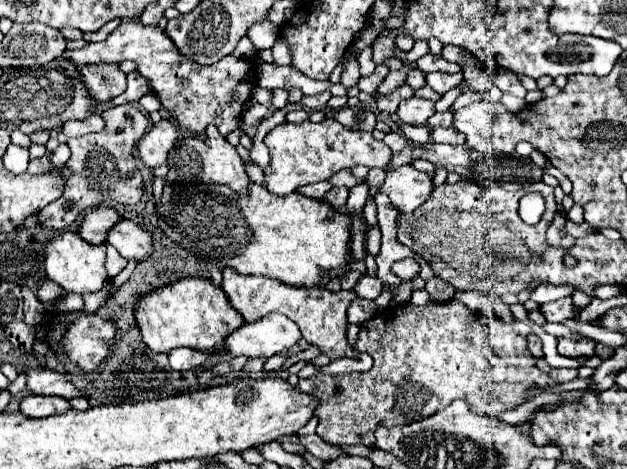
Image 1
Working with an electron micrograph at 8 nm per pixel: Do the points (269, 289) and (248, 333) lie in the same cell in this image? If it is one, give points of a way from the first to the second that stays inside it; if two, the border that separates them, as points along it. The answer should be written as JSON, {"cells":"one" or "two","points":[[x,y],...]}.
{"cells":"two","points":[[244,323],[255,323],[257,320],[274,313],[284,314],[299,326],[301,339]]}

